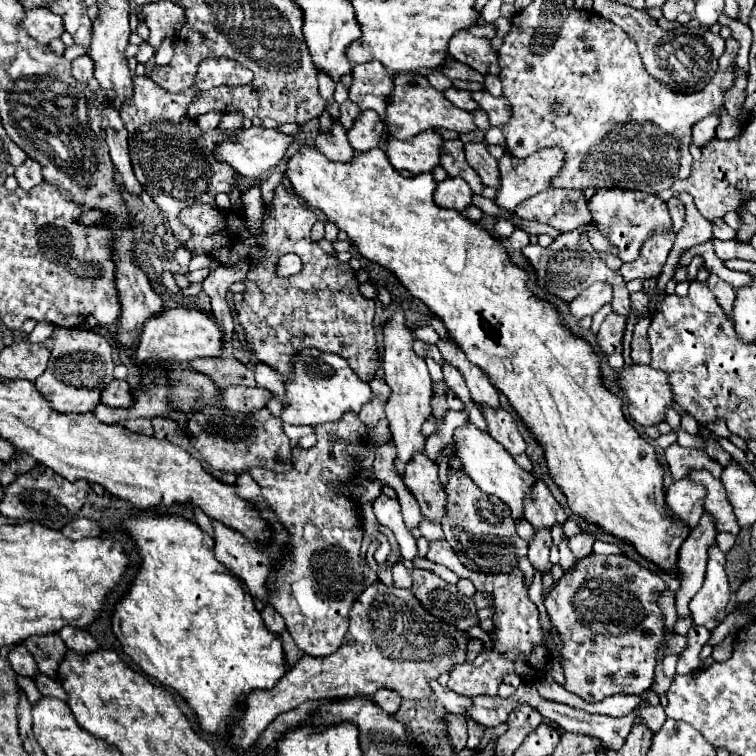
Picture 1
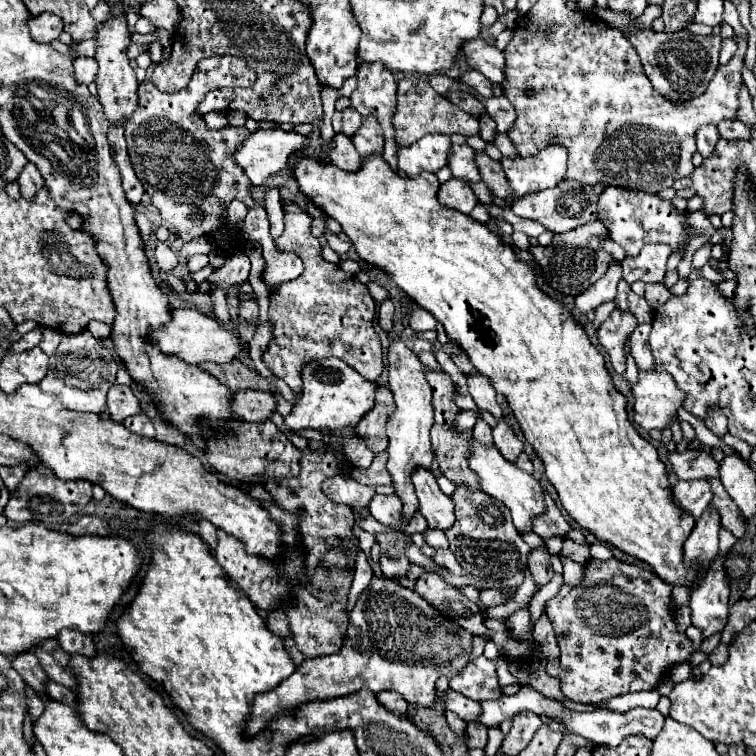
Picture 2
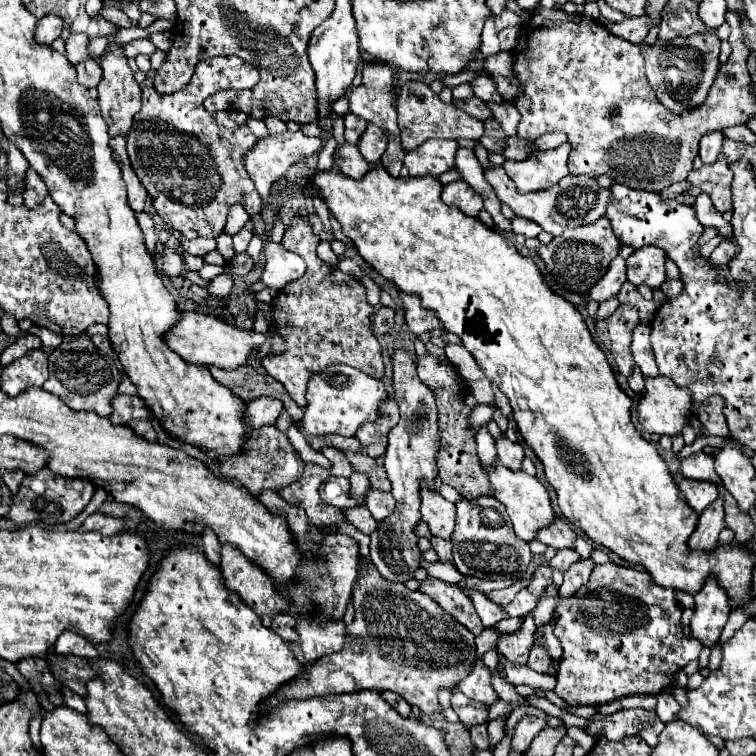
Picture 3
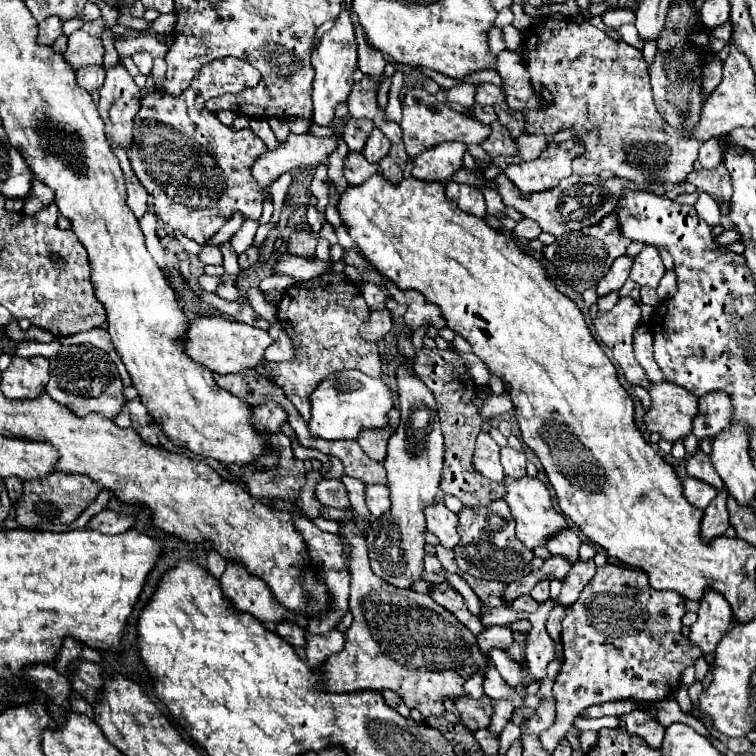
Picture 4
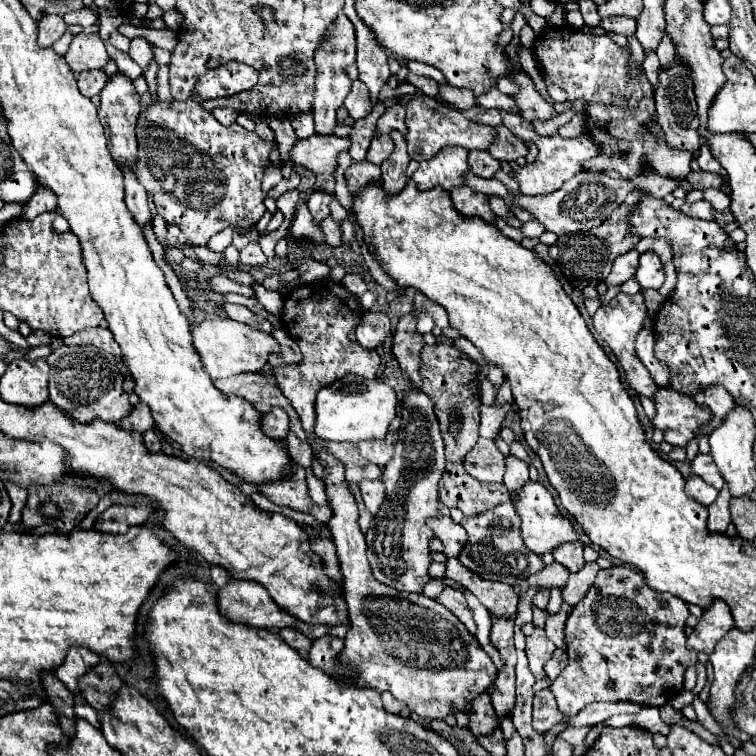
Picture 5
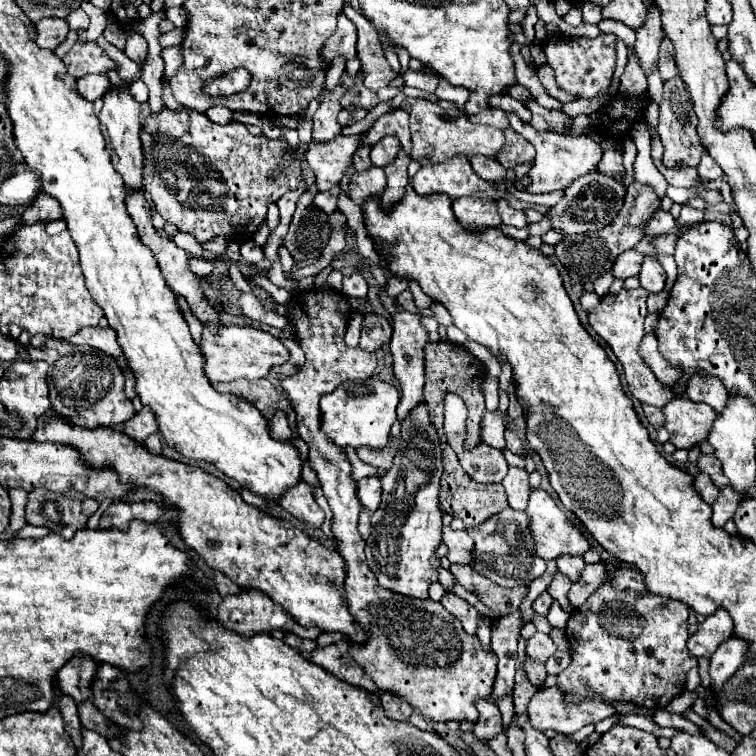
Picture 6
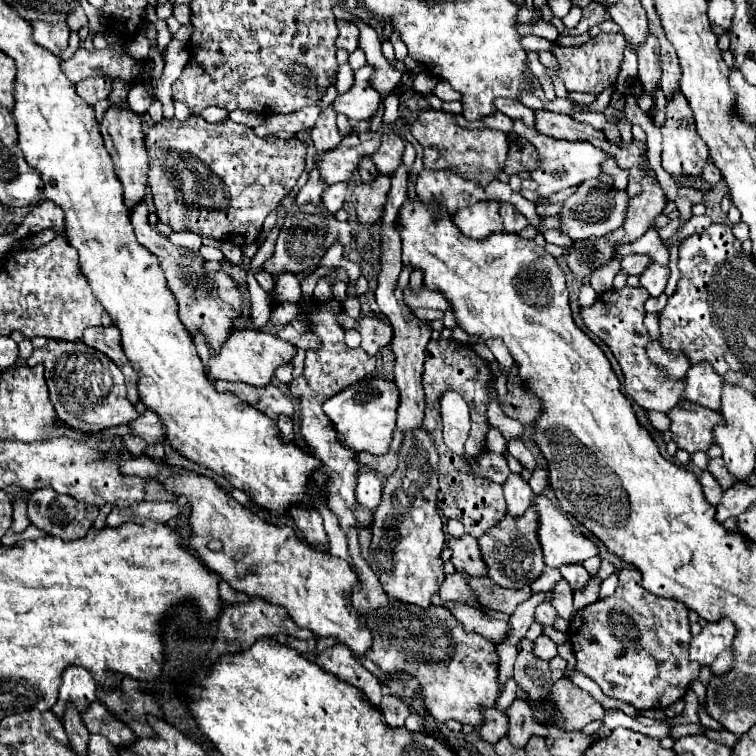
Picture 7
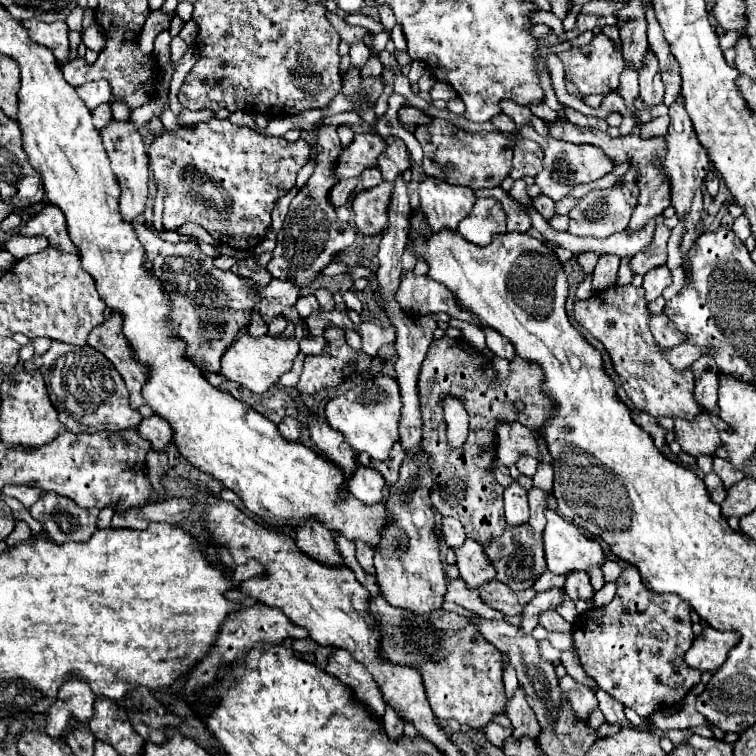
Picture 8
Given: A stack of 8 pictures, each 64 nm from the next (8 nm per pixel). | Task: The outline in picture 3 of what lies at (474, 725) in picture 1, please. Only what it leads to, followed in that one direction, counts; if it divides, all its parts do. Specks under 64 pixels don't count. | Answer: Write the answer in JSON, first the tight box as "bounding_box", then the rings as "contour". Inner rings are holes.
{"bounding_box":[470,724,490,750],"contour":[[[478,724],[470,728],[472,734],[472,742],[478,750],[490,750],[490,740],[488,740],[488,732],[486,732],[486,724]]]}

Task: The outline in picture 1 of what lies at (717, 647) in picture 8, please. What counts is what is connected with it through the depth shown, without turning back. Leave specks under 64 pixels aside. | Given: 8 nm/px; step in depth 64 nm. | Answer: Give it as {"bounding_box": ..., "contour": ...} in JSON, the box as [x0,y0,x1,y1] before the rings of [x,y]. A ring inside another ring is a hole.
{"bounding_box":[690,546,730,632],"contour":[[[718,546],[710,548],[710,560],[706,570],[706,580],[698,594],[690,600],[692,620],[710,632],[726,618],[726,604],[730,600],[730,586],[724,572],[724,554]]]}

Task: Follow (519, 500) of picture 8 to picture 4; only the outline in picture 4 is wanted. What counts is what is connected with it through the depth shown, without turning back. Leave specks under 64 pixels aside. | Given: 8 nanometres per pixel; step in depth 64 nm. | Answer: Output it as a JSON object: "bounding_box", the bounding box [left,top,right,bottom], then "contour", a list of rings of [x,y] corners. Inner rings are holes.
{"bounding_box":[502,448,526,478],"contour":[[[502,448],[502,466],[504,466],[504,474],[508,478],[522,478],[526,476],[526,456],[522,452],[508,448]]]}

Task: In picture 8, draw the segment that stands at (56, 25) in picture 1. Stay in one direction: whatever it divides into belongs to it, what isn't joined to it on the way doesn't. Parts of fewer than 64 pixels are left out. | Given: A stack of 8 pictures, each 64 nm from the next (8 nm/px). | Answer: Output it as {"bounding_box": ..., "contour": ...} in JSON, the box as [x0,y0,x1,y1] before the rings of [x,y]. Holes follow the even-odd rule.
{"bounding_box":[22,18,70,64],"contour":[[[32,18],[32,20],[24,20],[22,26],[28,30],[28,34],[34,42],[50,48],[54,58],[60,64],[68,60],[70,46],[68,46],[68,26],[66,26],[66,22],[46,24],[46,22],[40,22],[40,20]]]}

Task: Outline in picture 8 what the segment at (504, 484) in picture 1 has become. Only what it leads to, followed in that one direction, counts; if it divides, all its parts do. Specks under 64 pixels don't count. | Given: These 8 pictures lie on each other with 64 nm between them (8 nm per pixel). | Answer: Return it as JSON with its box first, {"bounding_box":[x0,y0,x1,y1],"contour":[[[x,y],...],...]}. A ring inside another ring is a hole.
{"bounding_box":[544,508,606,576],"contour":[[[550,508],[546,520],[544,552],[552,574],[566,576],[568,572],[588,572],[592,566],[604,566],[606,554],[596,540],[588,540],[578,526]]]}

